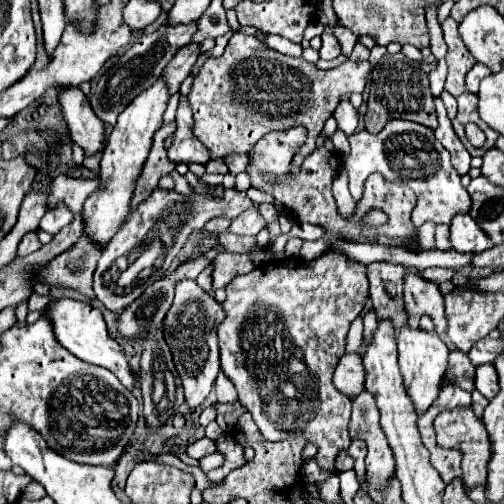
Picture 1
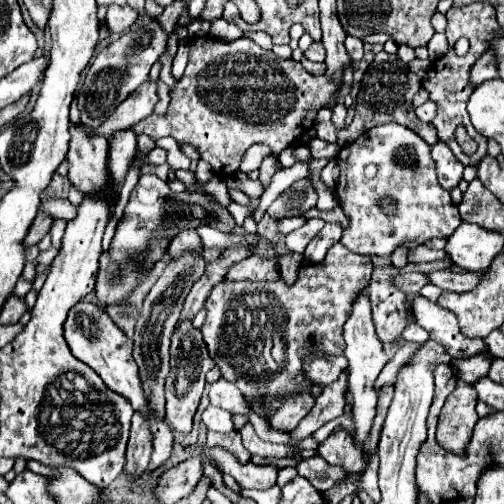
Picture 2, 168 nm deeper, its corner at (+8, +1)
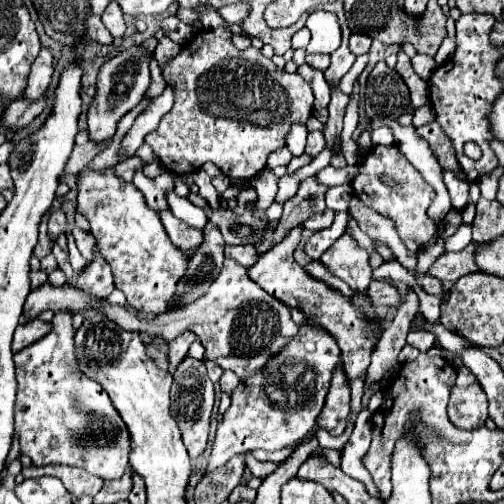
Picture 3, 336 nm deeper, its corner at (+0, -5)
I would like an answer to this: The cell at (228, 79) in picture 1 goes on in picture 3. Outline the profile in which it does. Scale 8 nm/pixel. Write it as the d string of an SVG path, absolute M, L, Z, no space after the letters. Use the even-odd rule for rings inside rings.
M228 28L200 30L184 44L180 54L162 68L166 82L174 86L174 106L162 116L158 128L146 136L146 144L152 146L162 166L178 176L194 172L204 162L214 162L230 180L250 182L256 172L264 170L268 154L286 146L290 126L296 122L306 124L312 116L314 94L298 72L288 74L284 68L276 68L258 48L236 50L230 38L232 32Z

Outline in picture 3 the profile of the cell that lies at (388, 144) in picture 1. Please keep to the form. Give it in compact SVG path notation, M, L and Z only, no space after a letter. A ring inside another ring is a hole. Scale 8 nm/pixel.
M374 146L366 158L362 160L362 164L358 166L360 174L364 174L364 178L360 180L360 190L356 192L356 198L360 202L364 202L364 206L376 210L378 214L384 214L388 218L392 218L398 226L398 234L402 238L402 242L406 244L406 248L410 252L418 252L420 246L428 244L436 234L438 234L438 222L434 222L426 210L430 206L430 202L434 200L436 192L434 188L422 178L422 174L406 160L406 156L400 152L398 146ZM388 176L394 180L394 186L384 184L380 178Z

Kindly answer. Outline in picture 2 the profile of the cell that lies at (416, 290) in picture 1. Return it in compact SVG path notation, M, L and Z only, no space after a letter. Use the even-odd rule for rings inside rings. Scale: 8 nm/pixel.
M414 296L412 312L414 312L414 322L420 324L434 342L442 344L452 358L472 358L488 348L484 340L466 338L460 332L458 318L452 312L436 306L434 302L422 296Z

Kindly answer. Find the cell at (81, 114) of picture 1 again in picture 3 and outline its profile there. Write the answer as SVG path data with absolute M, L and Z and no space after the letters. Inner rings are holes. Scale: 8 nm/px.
M86 166L76 174L76 184L78 212L88 218L90 232L94 234L102 256L112 266L114 284L126 294L128 306L152 314L164 312L174 296L174 284L186 272L188 254L170 242L158 214L146 206L140 190L116 176L114 168L92 170Z

